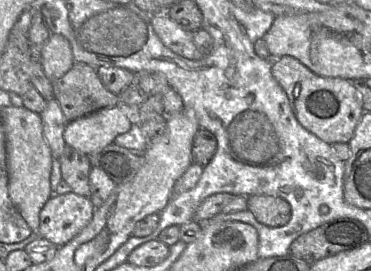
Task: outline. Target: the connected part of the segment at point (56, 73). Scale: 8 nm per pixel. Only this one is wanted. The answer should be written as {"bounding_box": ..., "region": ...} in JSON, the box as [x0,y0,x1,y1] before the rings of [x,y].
{"bounding_box":[41,33,74,82],"region":[[[51,33],[41,51],[41,64],[47,78],[51,82],[61,78],[74,62],[69,41],[62,35]]]}

